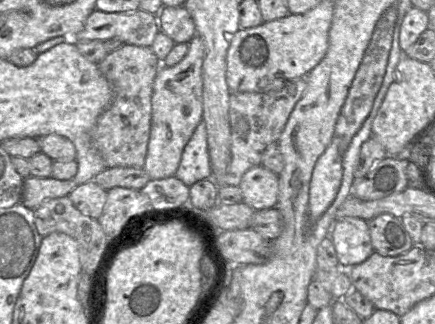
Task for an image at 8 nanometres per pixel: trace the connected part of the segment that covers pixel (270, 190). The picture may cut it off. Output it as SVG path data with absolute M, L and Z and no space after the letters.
M263 165L249 169L242 176L239 187L243 194L243 202L255 211L275 208L278 202L278 174Z

